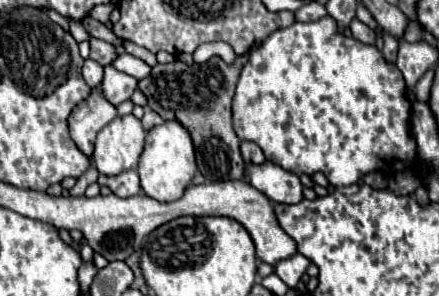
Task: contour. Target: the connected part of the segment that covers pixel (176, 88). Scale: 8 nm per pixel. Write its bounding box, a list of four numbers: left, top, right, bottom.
[138,54,248,182]

